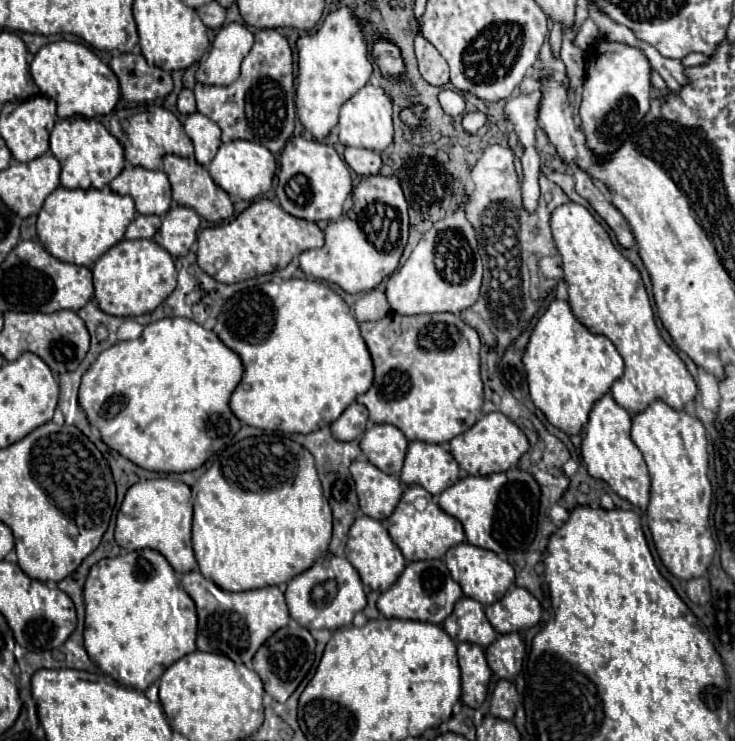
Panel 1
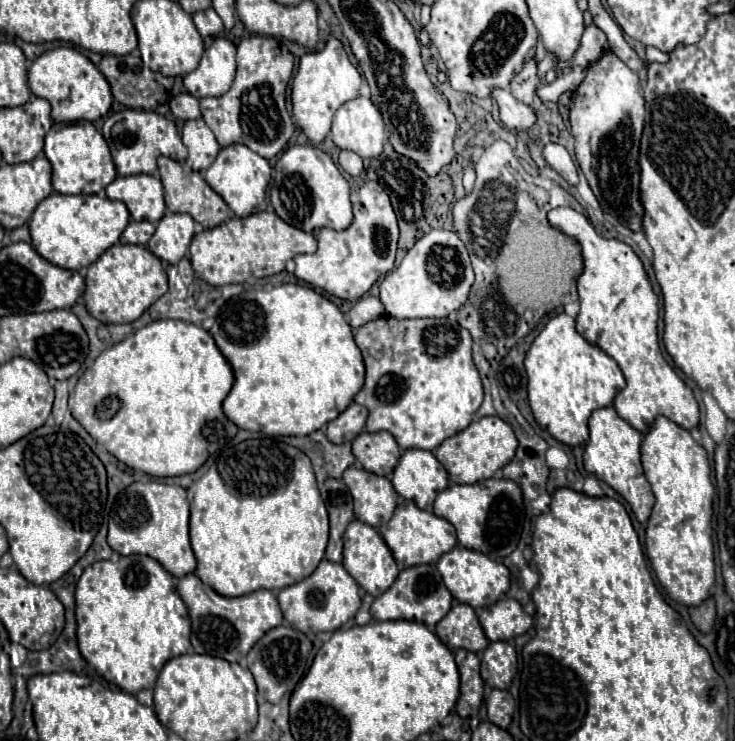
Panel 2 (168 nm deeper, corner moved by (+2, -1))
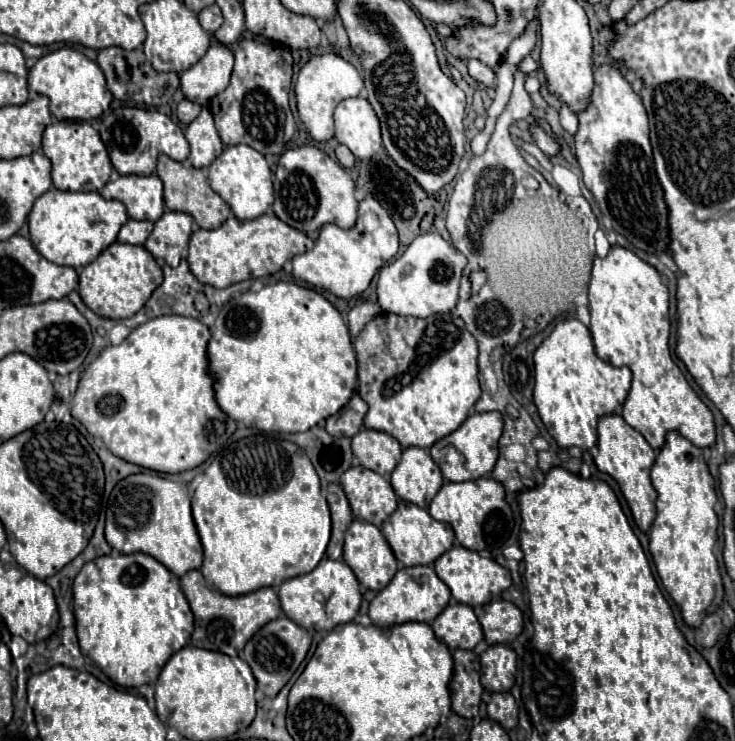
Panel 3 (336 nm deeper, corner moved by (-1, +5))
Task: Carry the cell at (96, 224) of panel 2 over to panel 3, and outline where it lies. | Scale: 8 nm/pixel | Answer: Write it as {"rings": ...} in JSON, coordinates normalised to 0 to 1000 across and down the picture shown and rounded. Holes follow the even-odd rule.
{"rings":[[[69,254],[48,270],[37,302],[42,327],[59,348],[83,359],[107,362],[124,356],[151,332],[173,297],[173,283],[162,270],[143,270],[132,259],[86,259]]]}

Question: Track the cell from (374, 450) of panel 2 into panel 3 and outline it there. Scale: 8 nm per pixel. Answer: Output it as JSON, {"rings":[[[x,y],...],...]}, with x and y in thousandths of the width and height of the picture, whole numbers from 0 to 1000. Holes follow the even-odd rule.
{"rings":[[[491,580],[486,588],[480,588],[478,607],[491,629],[518,642],[529,642],[535,637],[548,610],[546,599],[535,588],[513,580]]]}

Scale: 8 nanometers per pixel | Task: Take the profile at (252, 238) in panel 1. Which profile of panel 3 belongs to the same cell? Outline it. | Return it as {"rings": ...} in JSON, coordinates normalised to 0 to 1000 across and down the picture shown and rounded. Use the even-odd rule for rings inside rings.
{"rings":[[[358,289],[347,297],[325,297],[314,291],[295,310],[273,308],[260,316],[254,354],[257,364],[273,383],[284,383],[290,389],[309,389],[339,375],[371,370],[382,364],[390,351],[423,335],[426,324],[418,316],[390,305],[388,300],[380,300],[380,294],[374,291]]]}

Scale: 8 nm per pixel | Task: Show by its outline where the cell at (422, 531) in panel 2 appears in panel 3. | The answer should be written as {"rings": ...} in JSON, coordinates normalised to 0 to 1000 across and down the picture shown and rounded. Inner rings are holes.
{"rings":[[[546,675],[540,688],[521,704],[518,718],[521,718],[524,729],[529,731],[537,753],[551,764],[589,761],[603,745],[608,745],[616,737],[616,726],[619,726],[611,707],[586,699],[586,694],[581,688],[576,688],[559,677],[551,677],[551,675]]]}

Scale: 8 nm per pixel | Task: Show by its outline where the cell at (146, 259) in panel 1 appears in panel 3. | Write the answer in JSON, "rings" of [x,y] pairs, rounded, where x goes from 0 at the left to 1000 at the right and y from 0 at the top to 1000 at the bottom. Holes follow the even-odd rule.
{"rings":[[[154,327],[146,337],[140,337],[132,345],[132,351],[127,351],[110,364],[105,394],[129,424],[140,429],[165,432],[186,424],[219,381],[222,381],[222,367],[203,337],[197,337],[195,332]]]}

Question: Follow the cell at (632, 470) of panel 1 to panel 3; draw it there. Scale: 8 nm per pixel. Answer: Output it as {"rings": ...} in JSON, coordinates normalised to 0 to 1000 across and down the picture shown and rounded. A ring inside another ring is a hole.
{"rings":[[[842,559],[820,561],[815,567],[812,583],[815,583],[815,594],[812,594],[810,626],[818,637],[826,637],[829,642],[837,645],[837,650],[842,653],[842,659],[856,680],[856,688],[861,694],[867,713],[880,721],[880,715],[886,713],[886,704],[891,699],[891,675],[894,675],[894,664],[888,659],[886,642],[883,642],[886,629],[891,623],[891,610],[880,599],[880,594],[864,578],[859,578]]]}

